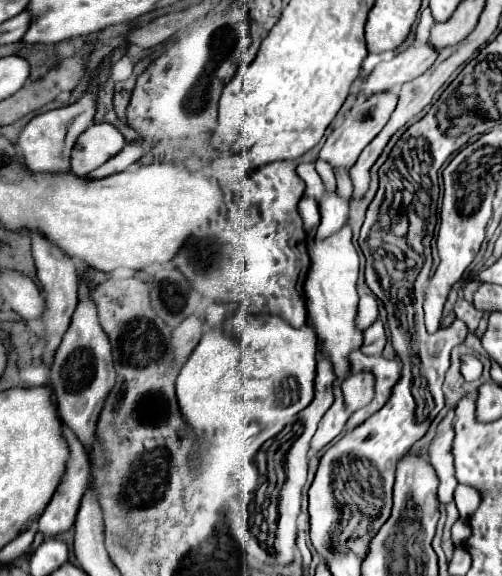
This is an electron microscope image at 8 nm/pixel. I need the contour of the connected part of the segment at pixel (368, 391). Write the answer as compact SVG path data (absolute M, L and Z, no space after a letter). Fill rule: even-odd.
M352 373L342 383L346 409L350 413L366 407L374 397L374 375L372 373Z

